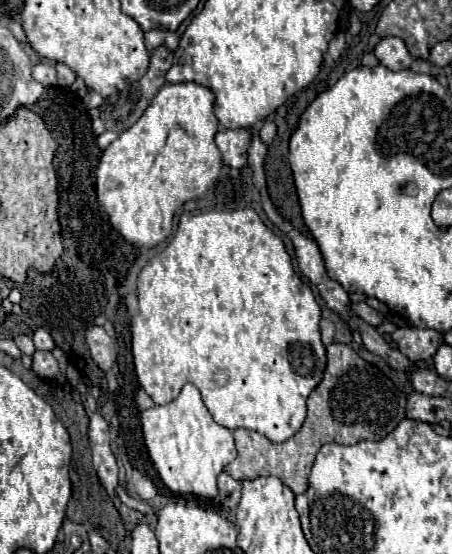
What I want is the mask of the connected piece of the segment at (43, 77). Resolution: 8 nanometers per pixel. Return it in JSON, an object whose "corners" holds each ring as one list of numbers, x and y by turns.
{"corners":[[35,64,33,66,33,78,37,82,41,82,45,88,53,88,57,86,57,72,55,72,55,66,53,64]]}

